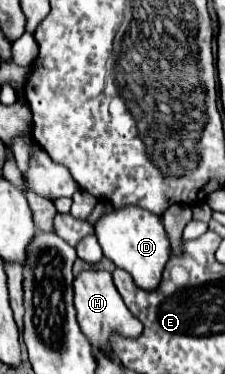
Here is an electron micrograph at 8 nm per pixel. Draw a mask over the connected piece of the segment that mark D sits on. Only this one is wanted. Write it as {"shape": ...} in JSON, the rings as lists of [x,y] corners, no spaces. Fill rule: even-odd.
{"shape":[[[133,205],[115,209],[113,213],[103,215],[97,221],[95,237],[103,249],[103,255],[111,259],[119,269],[125,269],[133,277],[137,287],[145,291],[155,291],[159,287],[163,269],[171,257],[171,245],[159,217]]]}

